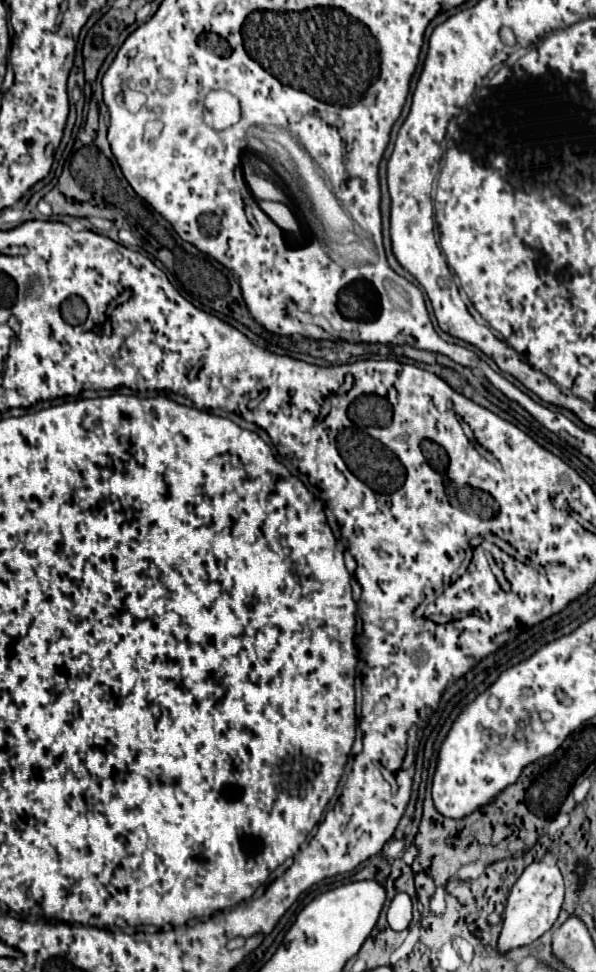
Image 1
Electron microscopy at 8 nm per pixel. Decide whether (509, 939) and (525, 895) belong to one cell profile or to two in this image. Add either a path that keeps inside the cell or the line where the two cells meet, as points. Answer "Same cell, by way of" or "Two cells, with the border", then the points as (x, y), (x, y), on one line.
Same cell, by way of (521, 917)

